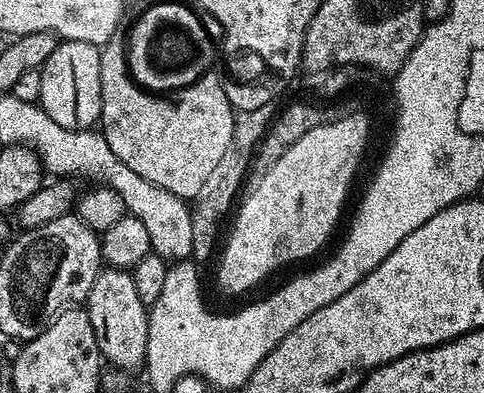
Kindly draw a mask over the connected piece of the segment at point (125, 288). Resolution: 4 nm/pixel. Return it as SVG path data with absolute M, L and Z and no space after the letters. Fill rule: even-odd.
M101 268L98 279L94 279L94 287L90 287L86 308L90 323L94 323L101 358L117 370L139 370L146 355L148 309L142 299L138 299L131 272L126 269Z

